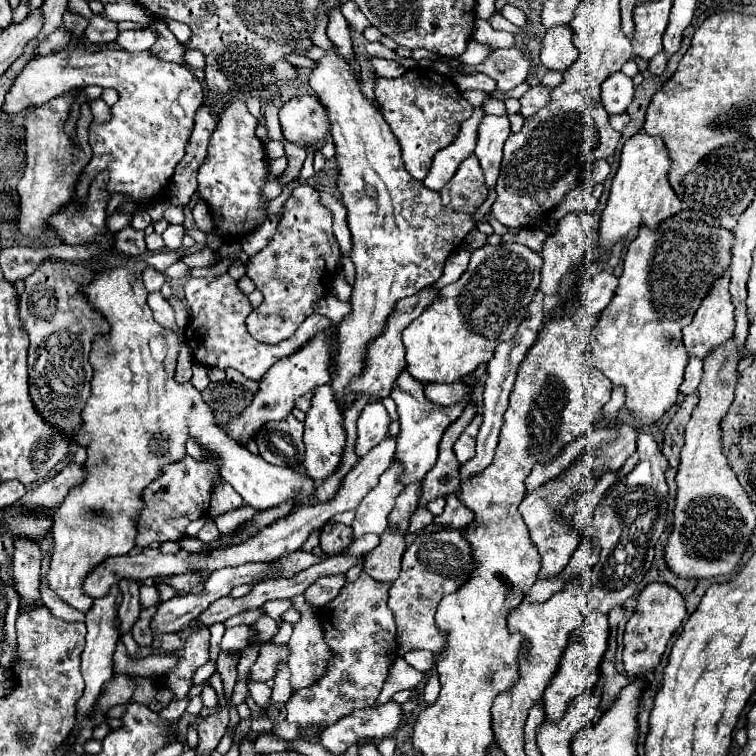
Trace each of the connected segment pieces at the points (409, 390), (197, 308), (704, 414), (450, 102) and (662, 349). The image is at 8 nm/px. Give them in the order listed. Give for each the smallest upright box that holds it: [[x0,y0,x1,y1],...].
[[391,369,471,483],[183,273,335,381],[665,339,755,577],[375,67,473,181],[587,211,731,429]]

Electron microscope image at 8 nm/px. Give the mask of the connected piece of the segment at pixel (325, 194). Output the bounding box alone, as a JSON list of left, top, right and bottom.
[319,191,351,257]

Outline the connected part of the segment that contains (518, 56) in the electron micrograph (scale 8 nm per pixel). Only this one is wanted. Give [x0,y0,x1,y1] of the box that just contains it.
[477,49,529,91]

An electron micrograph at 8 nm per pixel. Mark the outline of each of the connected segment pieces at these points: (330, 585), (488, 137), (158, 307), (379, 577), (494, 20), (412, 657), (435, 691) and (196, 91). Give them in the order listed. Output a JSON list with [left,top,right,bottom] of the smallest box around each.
[[305,573,345,607],[475,115,511,187],[147,291,183,339],[365,529,407,581],[489,13,519,33],[403,651,435,673],[423,673,439,703],[3,9,203,203]]

